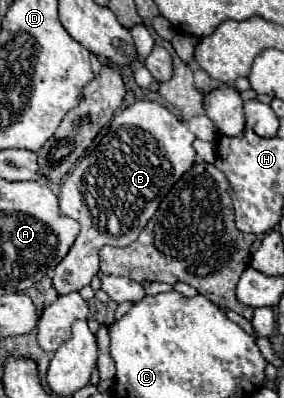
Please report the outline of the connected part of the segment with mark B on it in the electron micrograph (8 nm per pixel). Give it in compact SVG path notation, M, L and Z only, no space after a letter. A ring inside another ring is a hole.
M141 100L115 114L101 142L61 186L61 212L77 220L81 232L69 254L55 268L53 286L57 294L81 290L91 282L99 272L99 250L105 244L125 248L137 240L171 186L193 166L193 140L195 134L161 104Z

